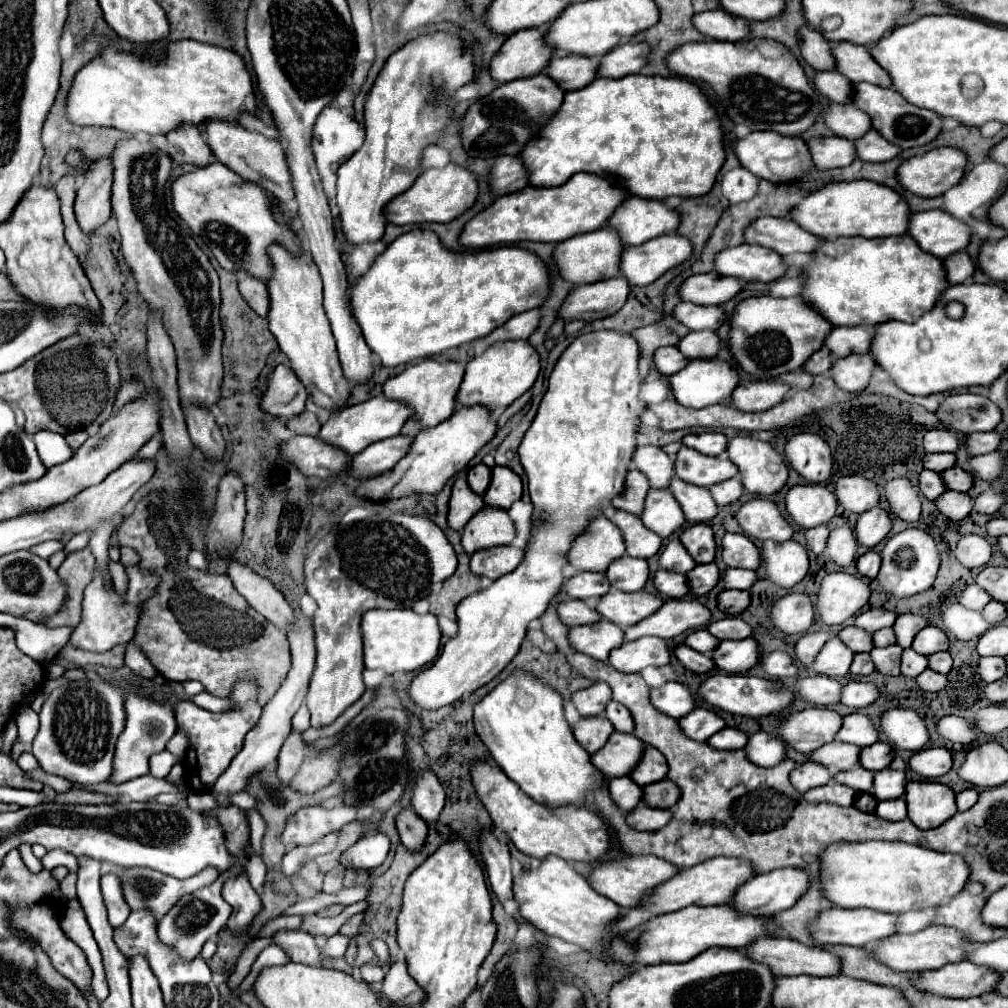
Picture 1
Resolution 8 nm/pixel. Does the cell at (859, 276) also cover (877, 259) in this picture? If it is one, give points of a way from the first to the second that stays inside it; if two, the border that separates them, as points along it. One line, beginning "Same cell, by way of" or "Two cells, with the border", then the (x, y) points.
Same cell, by way of (869, 270)

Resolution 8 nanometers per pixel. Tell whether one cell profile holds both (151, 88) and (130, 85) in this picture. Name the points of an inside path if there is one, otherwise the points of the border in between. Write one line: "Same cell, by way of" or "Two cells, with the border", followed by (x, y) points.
Same cell, by way of (140, 89)

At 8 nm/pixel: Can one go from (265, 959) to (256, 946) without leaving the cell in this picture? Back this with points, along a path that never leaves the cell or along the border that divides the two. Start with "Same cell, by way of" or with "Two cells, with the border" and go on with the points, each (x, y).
Two cells, with the border (238, 991), (248, 973), (252, 970), (252, 965), (254, 965), (258, 955), (268, 945), (273, 943)

